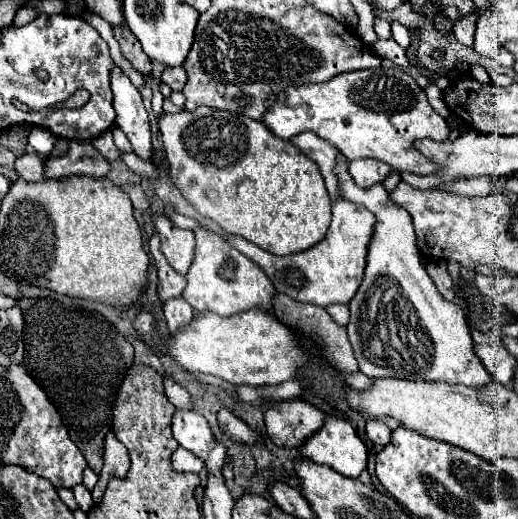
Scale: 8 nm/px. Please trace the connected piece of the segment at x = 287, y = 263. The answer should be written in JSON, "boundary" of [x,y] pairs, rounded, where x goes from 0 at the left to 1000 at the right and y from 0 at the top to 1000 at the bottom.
{"boundary":[[[653,383],[641,395],[641,434],[633,441],[633,453],[595,484],[568,487],[556,495],[533,495],[467,457],[432,457],[440,461],[440,468],[448,468],[448,476],[479,491],[479,499],[486,499],[510,518],[537,565],[548,565],[583,584],[633,592],[637,584],[676,584],[676,576],[691,561],[707,514],[707,487],[722,449],[722,434],[726,418],[707,399],[676,391],[672,383]]]}

